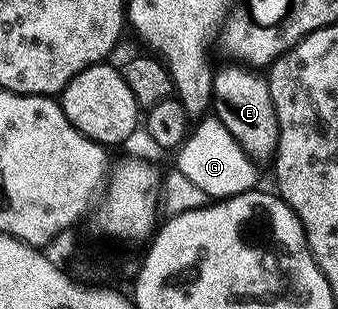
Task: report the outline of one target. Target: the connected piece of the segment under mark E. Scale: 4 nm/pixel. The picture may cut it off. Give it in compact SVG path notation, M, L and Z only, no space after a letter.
M226 63L222 70L219 68L214 75L212 113L220 123L224 123L224 127L228 127L228 135L240 143L251 161L270 163L278 150L280 123L276 119L269 80L258 73L261 72L241 63Z

